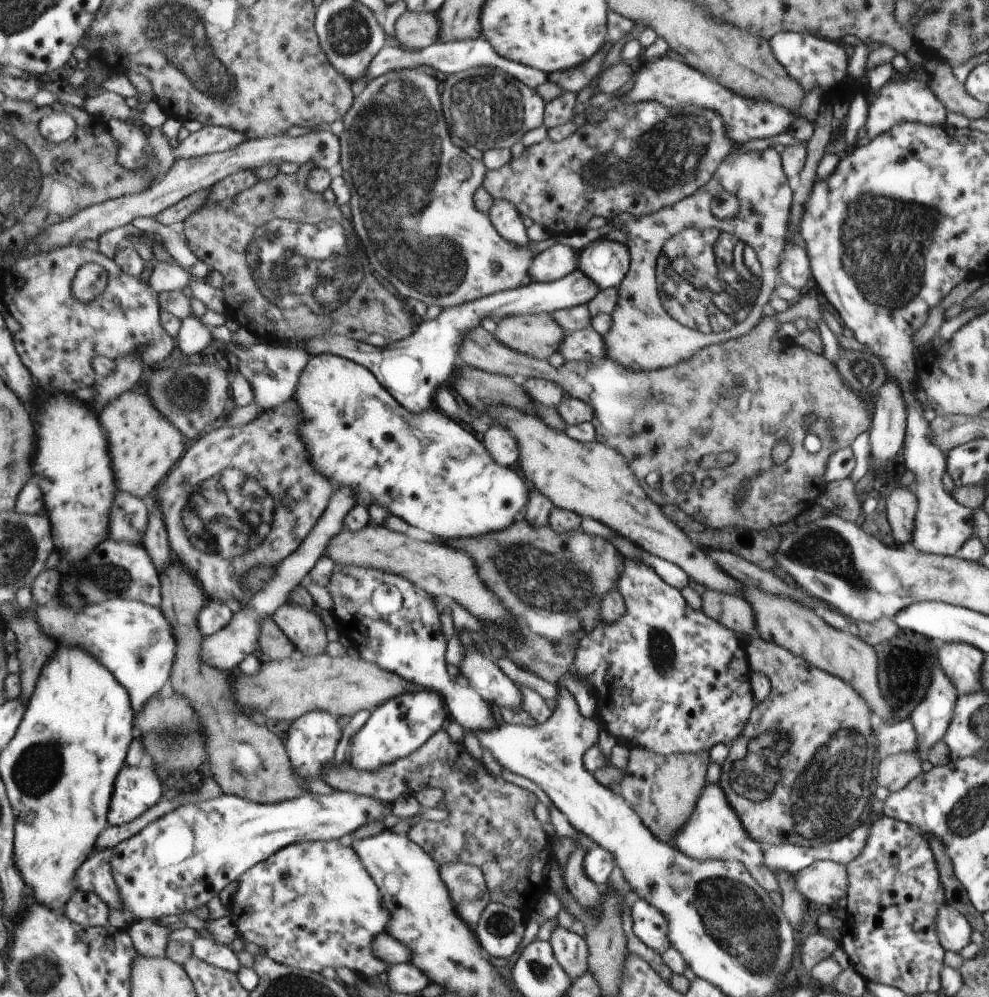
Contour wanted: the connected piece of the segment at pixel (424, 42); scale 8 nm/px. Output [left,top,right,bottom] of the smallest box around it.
[393,10,439,50]

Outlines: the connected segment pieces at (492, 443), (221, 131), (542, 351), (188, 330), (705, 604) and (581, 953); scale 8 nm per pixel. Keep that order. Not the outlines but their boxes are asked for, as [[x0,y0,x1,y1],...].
[[480,425,519,466],[175,124,248,160],[493,313,561,359],[175,315,214,357],[701,589,755,634],[547,926,586,981]]

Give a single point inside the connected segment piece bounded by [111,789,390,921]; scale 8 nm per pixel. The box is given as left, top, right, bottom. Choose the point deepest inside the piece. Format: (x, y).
(177, 863)

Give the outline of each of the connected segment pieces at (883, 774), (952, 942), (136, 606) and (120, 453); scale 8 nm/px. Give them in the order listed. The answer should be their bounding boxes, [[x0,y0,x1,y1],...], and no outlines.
[[877,751,922,792],[935,904,969,953],[37,598,177,712],[101,389,186,500]]

